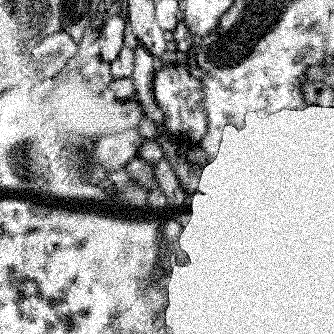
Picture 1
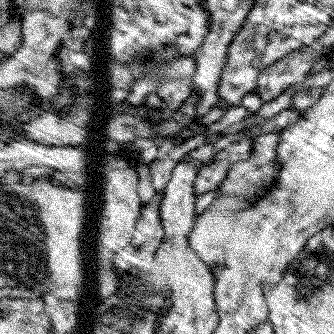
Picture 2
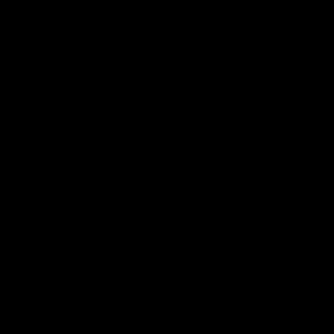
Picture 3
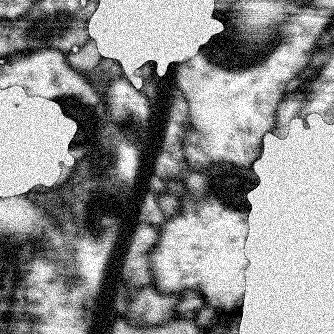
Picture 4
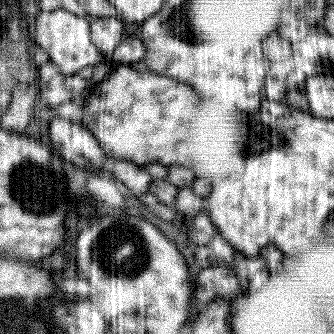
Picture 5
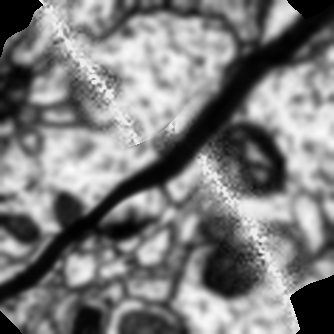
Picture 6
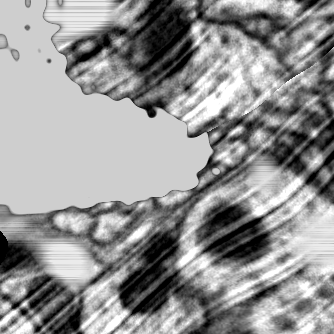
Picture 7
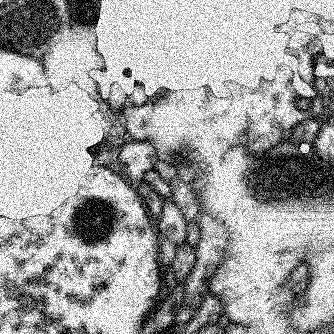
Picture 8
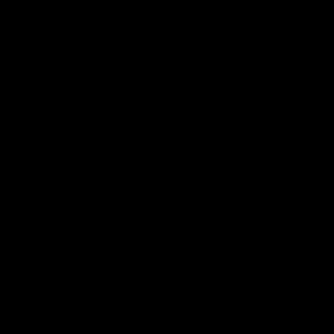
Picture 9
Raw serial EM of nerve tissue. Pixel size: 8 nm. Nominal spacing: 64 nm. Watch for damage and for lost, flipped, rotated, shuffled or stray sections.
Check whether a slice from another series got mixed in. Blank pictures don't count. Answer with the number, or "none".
2

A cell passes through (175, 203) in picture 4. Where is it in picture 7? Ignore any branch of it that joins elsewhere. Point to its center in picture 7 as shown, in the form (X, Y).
(236, 130)

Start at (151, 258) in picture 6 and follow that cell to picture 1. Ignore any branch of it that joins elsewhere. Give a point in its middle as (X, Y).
(99, 77)

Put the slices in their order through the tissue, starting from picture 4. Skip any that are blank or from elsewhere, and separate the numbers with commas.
4, 5, 6, 7, 8, 1

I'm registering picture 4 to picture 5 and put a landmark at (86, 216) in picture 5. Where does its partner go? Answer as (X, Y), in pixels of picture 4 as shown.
(96, 167)

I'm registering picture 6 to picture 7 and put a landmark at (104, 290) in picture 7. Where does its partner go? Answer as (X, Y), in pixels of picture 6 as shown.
(192, 293)

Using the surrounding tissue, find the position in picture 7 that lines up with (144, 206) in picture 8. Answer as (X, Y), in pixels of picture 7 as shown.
(216, 181)

